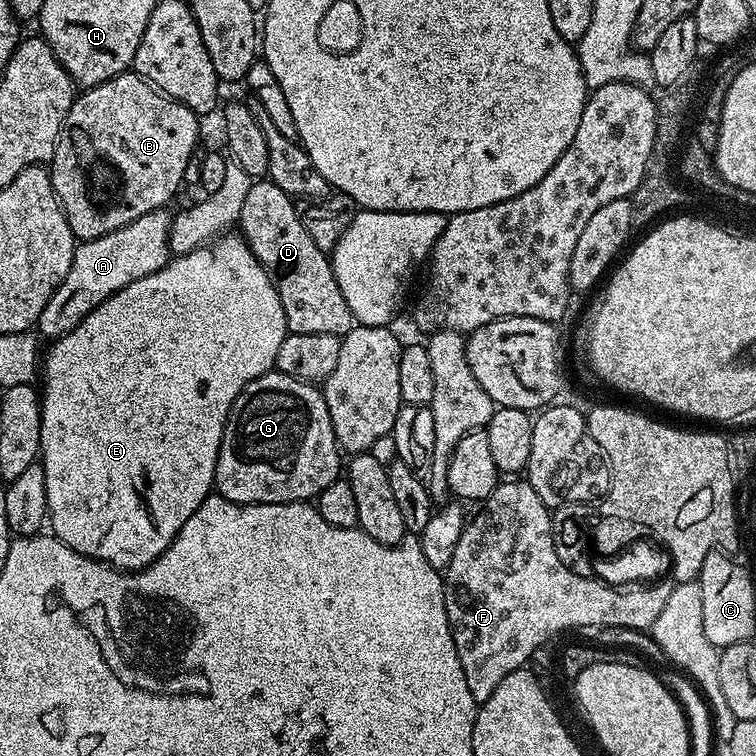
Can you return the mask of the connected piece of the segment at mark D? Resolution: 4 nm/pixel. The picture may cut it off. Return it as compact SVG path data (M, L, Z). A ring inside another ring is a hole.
M267 178L257 179L246 194L246 203L238 221L239 235L250 246L254 258L272 278L278 290L282 310L286 314L288 331L294 334L334 334L343 338L354 326L350 306L338 290L329 253L314 246L314 238L306 234L293 197L287 196Z

